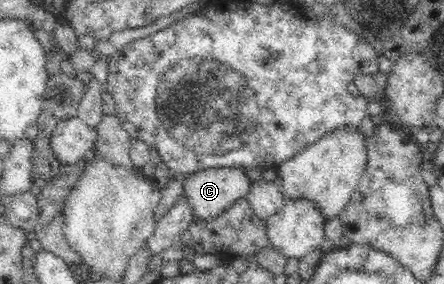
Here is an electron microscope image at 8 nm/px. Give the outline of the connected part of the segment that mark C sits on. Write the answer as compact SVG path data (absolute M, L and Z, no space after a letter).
M207 168L187 175L183 181L183 196L191 203L191 213L195 219L210 220L231 207L235 201L245 198L252 185L245 174L246 168Z

